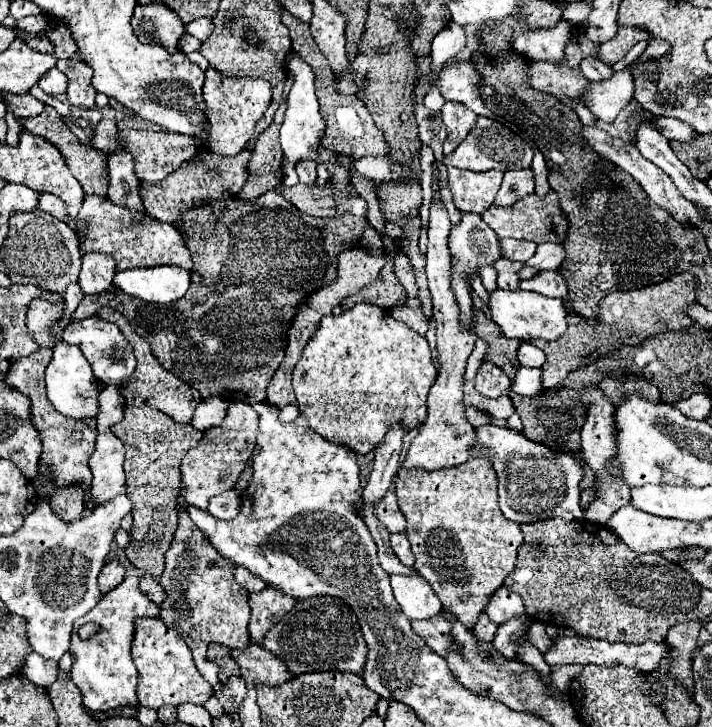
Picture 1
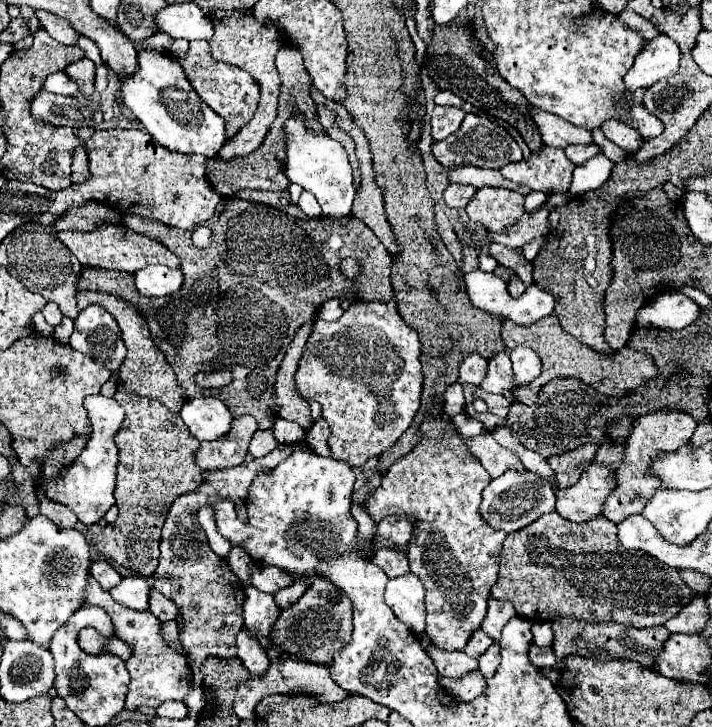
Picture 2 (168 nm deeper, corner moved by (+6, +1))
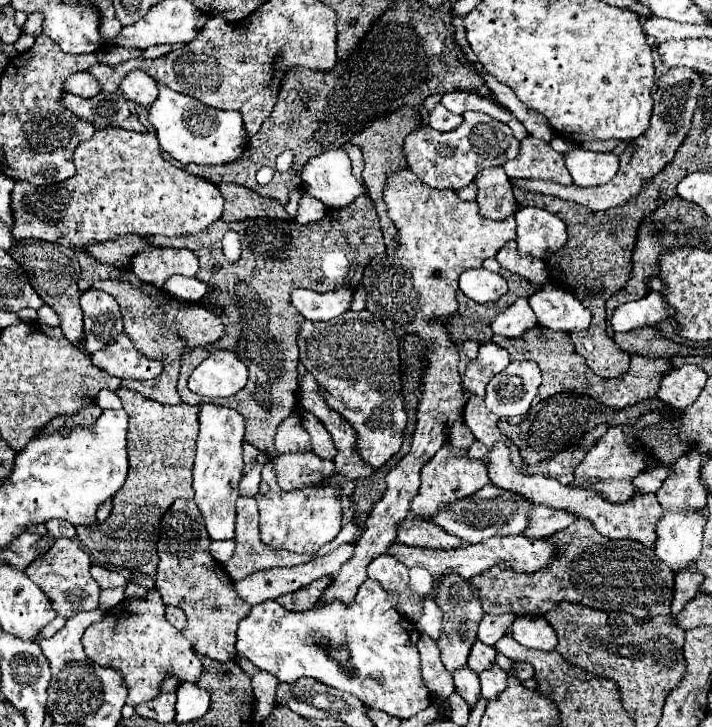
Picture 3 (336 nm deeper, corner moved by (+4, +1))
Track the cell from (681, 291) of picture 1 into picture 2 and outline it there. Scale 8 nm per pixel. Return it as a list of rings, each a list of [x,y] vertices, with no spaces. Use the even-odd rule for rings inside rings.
[[[554,314],[542,318],[540,322],[534,322],[530,326],[518,326],[516,322],[504,320],[500,336],[502,336],[502,340],[504,340],[508,350],[514,350],[516,346],[526,346],[526,348],[532,348],[542,360],[542,374],[540,374],[540,378],[518,390],[520,402],[528,404],[528,406],[534,404],[534,396],[540,392],[540,388],[544,384],[548,384],[550,380],[558,378],[558,376],[578,378],[584,384],[588,384],[594,390],[598,390],[600,394],[606,394],[606,396],[612,396],[612,398],[624,398],[630,392],[638,390],[642,384],[646,384],[646,382],[650,382],[650,380],[654,380],[658,376],[658,368],[656,368],[649,355],[634,351],[629,346],[624,346],[618,352],[614,352],[614,356],[596,354],[590,346],[582,344],[580,340],[576,340],[574,336],[564,332],[560,322],[558,322],[558,318]]]

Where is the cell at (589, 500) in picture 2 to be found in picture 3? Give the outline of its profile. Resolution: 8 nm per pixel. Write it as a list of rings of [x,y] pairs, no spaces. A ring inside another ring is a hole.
[[[536,506],[532,510],[532,522],[528,524],[528,530],[524,530],[524,536],[528,538],[544,538],[558,530],[564,530],[572,522],[576,522],[578,516],[570,514],[570,510],[556,510],[552,506]]]

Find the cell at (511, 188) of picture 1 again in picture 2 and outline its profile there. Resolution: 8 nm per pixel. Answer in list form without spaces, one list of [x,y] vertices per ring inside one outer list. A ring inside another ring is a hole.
[[[542,146],[538,152],[532,152],[530,158],[520,162],[506,164],[500,172],[504,178],[518,180],[532,190],[544,194],[568,192],[572,182],[574,162],[570,162],[560,148]]]

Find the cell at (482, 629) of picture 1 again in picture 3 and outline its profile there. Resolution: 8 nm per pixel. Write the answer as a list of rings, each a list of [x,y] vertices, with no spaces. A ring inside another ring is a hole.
[[[476,642],[470,650],[470,656],[468,656],[468,666],[474,670],[474,672],[482,672],[486,670],[488,666],[494,664],[494,658],[496,658],[496,648],[484,644],[484,642]]]

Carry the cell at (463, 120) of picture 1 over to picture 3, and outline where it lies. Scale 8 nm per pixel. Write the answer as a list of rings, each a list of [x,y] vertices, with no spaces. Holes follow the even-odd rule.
[[[438,104],[432,112],[430,112],[430,126],[438,132],[450,132],[456,130],[462,124],[462,116],[452,114],[450,110],[446,110],[442,104]]]

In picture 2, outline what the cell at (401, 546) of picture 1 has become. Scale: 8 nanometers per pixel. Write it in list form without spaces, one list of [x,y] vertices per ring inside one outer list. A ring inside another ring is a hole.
[[[380,548],[370,556],[370,562],[374,562],[376,566],[380,566],[388,578],[396,578],[402,576],[406,572],[410,572],[408,568],[408,558],[402,552],[396,550],[388,550],[388,548]]]

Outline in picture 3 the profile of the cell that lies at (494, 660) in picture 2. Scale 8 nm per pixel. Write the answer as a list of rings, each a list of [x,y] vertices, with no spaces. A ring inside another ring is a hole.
[[[498,664],[490,666],[480,674],[480,686],[482,686],[482,696],[486,700],[496,698],[496,694],[500,694],[500,690],[504,690],[506,686],[506,672]]]

